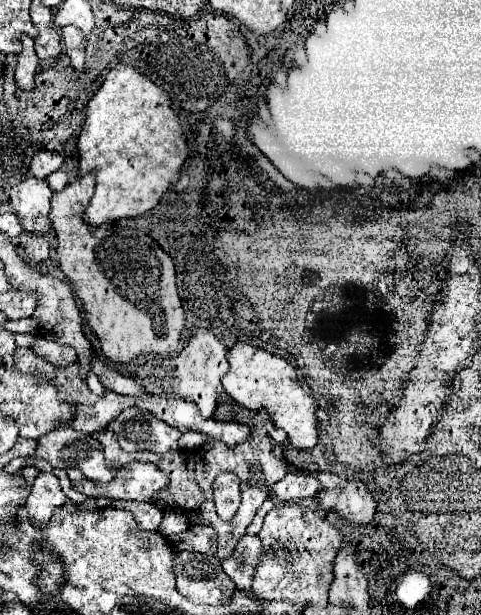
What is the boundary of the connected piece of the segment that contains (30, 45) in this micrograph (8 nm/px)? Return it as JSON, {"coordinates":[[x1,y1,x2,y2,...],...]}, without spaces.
{"coordinates":[[22,35,22,53,18,55,18,67,16,67,16,85,20,89,30,91,34,87,34,75,38,69,38,57,34,51,34,41,28,35]]}

